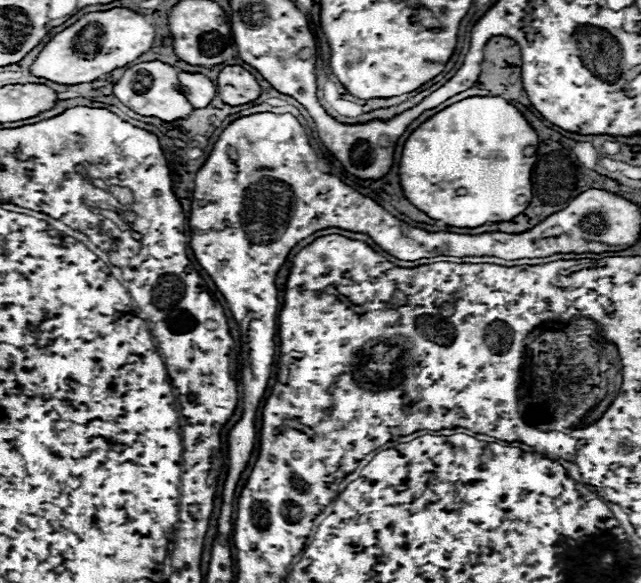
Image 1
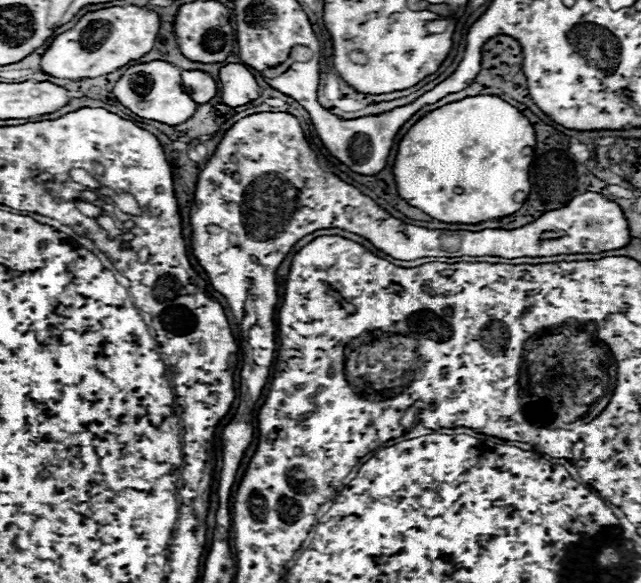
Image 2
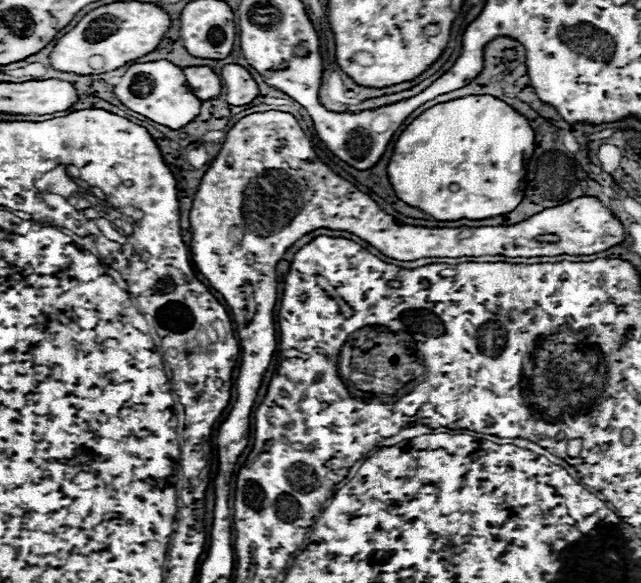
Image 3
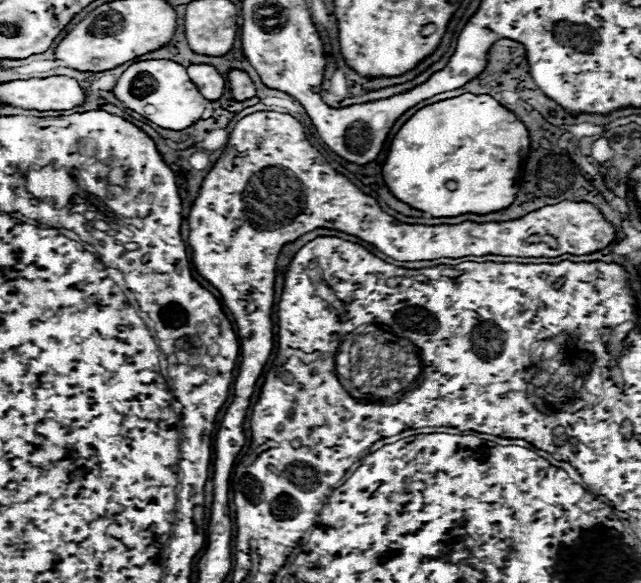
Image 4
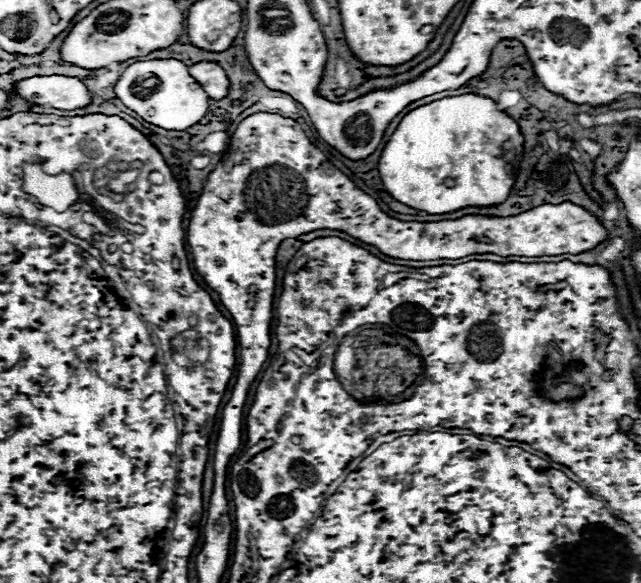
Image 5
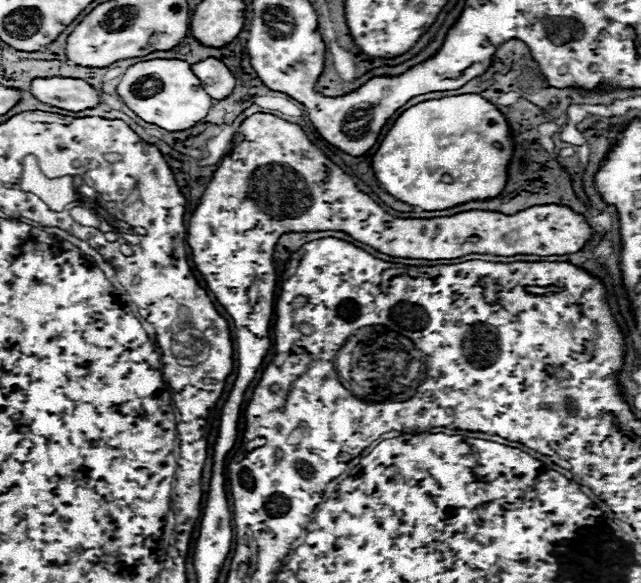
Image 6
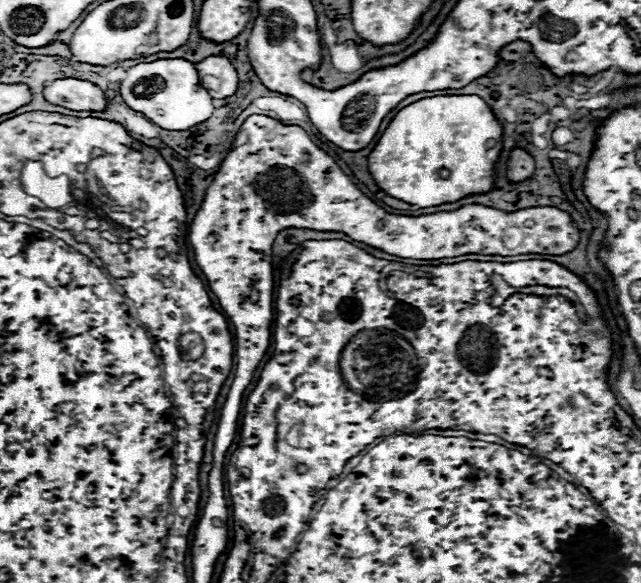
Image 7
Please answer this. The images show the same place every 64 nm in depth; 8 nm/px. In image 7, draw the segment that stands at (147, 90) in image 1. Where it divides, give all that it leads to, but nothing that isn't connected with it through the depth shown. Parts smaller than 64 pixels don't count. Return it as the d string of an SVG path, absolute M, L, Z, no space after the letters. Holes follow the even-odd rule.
M182 58L142 62L128 68L126 78L120 84L120 96L134 112L142 112L150 122L164 130L188 130L208 120L214 112L212 96L200 84L194 64Z

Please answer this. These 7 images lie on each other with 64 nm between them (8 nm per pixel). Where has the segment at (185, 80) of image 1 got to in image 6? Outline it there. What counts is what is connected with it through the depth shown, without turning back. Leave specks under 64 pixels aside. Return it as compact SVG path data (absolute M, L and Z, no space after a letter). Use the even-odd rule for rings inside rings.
M206 58L198 64L192 64L192 72L196 74L196 78L200 78L204 90L214 100L222 100L222 98L230 96L234 90L236 80L234 80L232 72L224 66L224 62L216 60L216 58Z

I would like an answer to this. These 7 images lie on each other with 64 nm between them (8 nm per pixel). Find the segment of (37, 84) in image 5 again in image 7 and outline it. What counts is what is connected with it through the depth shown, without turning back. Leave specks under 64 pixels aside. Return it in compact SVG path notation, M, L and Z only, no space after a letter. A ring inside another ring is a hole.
M78 78L54 80L52 84L44 86L42 96L50 104L76 110L76 112L84 112L84 110L98 112L98 110L104 110L106 106L104 92L96 84L78 80Z

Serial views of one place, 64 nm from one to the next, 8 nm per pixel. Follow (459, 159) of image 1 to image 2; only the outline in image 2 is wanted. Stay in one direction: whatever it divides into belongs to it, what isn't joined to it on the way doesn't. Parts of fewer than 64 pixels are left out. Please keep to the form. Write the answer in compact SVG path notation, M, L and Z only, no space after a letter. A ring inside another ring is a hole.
M468 96L464 100L446 104L420 122L416 122L408 134L400 140L394 178L398 194L414 208L420 208L428 216L448 224L480 224L486 220L504 218L520 210L530 194L530 164L536 148L536 132L528 118L512 104L498 96ZM454 188L462 188L460 194ZM518 198L518 200L516 200Z

